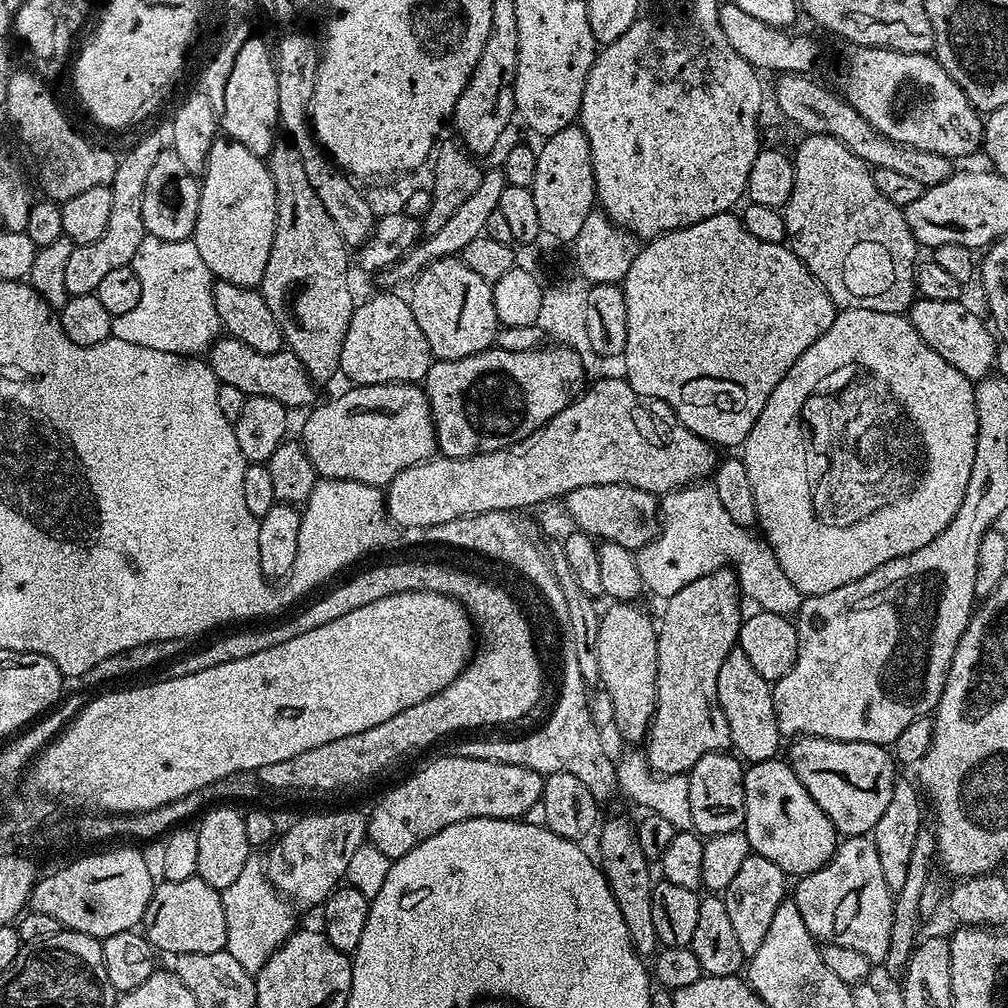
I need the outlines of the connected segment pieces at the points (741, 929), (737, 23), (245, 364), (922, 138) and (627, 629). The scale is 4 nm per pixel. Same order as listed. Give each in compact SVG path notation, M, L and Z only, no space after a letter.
M750 854L746 862L742 862L737 876L730 881L728 889L722 893L722 899L726 902L726 910L730 914L730 922L742 946L744 957L753 956L758 946L762 946L762 942L766 939L766 930L770 930L770 921L774 919L780 903L786 899L784 880L786 881L786 873L778 866L774 866L770 858Z
M730 2L721 3L718 22L722 26L722 34L726 34L726 42L750 62L750 66L765 73L783 74L785 72L795 72L797 74L808 74L813 70L816 59L820 52L816 49L816 44L808 36L791 36L791 31L775 28L759 18L753 18L751 14L746 14L746 10L734 6Z
M225 335L212 344L211 354L210 367L217 380L221 384L238 386L245 397L274 398L274 402L282 402L282 406L289 410L307 409L317 399L317 385L308 377L308 371L292 352L281 350L274 354L262 354L262 350L254 350L254 346L246 346L246 342Z
M857 47L855 51L848 60L842 96L858 114L866 118L874 131L895 143L951 158L969 155L981 147L984 138L981 113L966 98L958 82L954 82L954 78L950 78L950 74L942 70L935 55L926 52L899 52L889 48Z
M612 602L609 608L603 609L601 629L598 630L598 670L600 684L613 699L614 728L620 731L624 740L643 741L648 734L648 727L652 724L652 715L656 712L656 679L658 678L658 642L657 625L639 607L636 602Z

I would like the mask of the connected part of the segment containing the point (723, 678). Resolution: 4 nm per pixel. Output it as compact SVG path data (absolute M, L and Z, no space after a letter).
M739 646L726 654L726 662L722 662L722 670L718 670L718 702L722 706L722 714L726 714L726 722L730 726L730 738L735 755L748 764L757 764L777 759L782 743L778 730L778 718L774 714L774 698L772 684L750 663L750 658Z

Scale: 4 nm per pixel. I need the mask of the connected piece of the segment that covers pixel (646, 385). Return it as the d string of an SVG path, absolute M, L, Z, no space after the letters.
M735 211L723 212L722 214L714 214L714 218L706 218L702 222L694 222L694 226L686 226L679 228L673 232L664 232L660 236L647 241L641 247L640 253L634 258L634 262L630 262L630 270L626 270L626 278L622 281L624 289L624 297L626 298L626 350L622 357L624 363L623 375L626 377L628 384L635 390L638 395L650 400L661 400L670 405L674 410L674 414L686 427L694 434L698 434L702 439L707 440L713 446L719 446L721 449L732 448L743 445L744 440L750 434L750 430L754 426L754 422L758 422L758 414L762 414L762 406L766 406L766 402L770 398L770 394L774 394L774 386L778 386L778 382L782 382L782 378L786 378L786 374L790 370L790 366L794 366L794 362L798 362L798 358L802 358L802 354L806 350L810 350L810 346L814 346L814 342L818 342L818 338L822 338L822 334L826 334L826 330L830 330L830 322L834 322L838 311L835 304L826 294L826 290L814 278L814 274L810 274L810 270L800 259L793 254L791 247L784 244L775 244L774 242L758 242L758 238L754 238L754 234L750 234L750 230L746 230L746 226L740 220L739 215Z

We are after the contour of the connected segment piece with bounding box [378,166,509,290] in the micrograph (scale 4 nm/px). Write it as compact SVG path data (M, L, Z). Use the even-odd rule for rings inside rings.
M503 167L488 168L484 173L482 182L478 182L478 190L474 190L474 194L470 198L466 198L466 202L462 202L462 206L458 206L458 211L450 217L446 226L442 226L442 230L438 230L438 234L421 239L415 248L412 248L405 254L403 260L397 260L390 268L383 269L379 273L380 288L384 290L395 289L395 284L400 284L403 280L407 282L415 281L420 275L420 271L429 268L435 260L445 260L448 256L456 256L463 253L467 244L474 242L474 238L484 235L484 227L490 218L490 214L494 214L500 207L502 202L502 190L508 185L508 179L504 176Z

